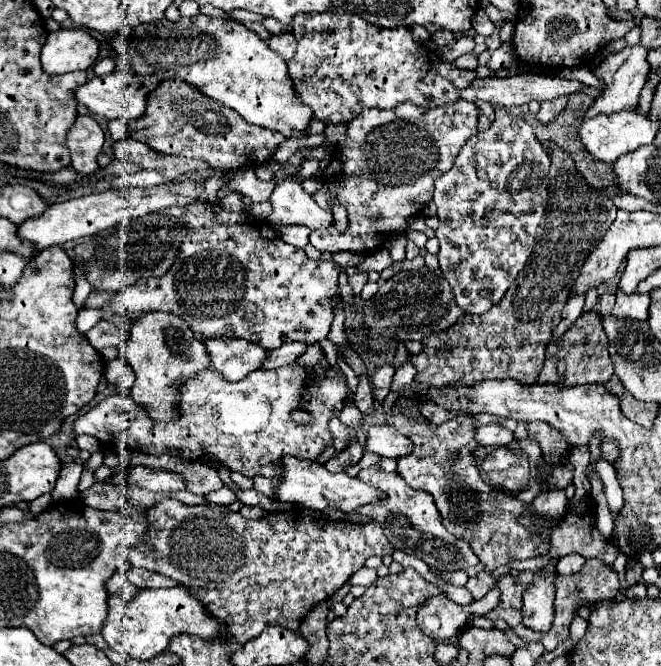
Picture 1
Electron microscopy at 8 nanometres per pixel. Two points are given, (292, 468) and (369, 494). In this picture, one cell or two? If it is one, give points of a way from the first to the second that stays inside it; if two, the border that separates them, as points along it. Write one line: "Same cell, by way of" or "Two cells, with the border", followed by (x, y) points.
Same cell, by way of (331, 482)

